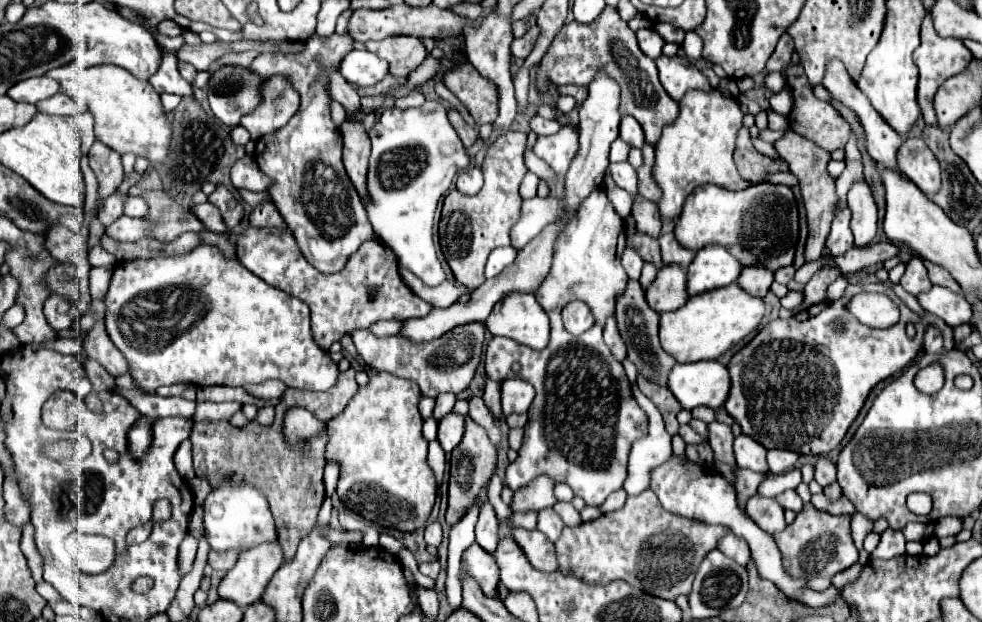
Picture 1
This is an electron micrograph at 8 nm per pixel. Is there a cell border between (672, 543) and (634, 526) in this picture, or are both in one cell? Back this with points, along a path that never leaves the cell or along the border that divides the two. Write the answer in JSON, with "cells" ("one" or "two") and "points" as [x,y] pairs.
{"cells":"one","points":[[669,537]]}

